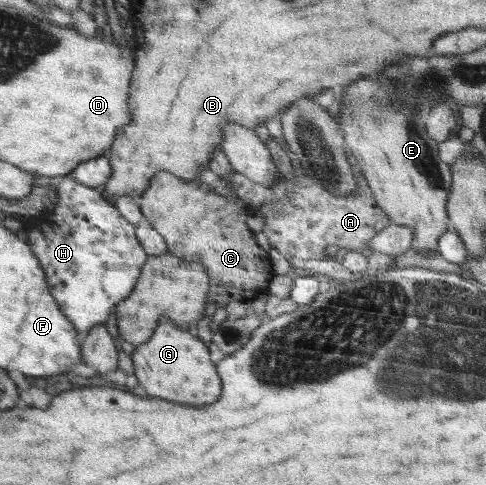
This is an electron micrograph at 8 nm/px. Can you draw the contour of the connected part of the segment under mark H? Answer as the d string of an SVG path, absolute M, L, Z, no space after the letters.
M59 179L56 207L52 213L36 217L32 229L24 229L28 245L44 270L48 291L60 311L77 328L80 339L93 327L106 323L112 307L122 302L134 289L148 255L134 235L134 225L124 219L117 207L102 199L98 188Z

